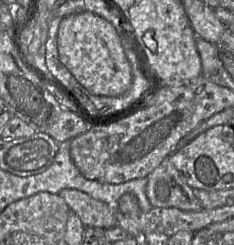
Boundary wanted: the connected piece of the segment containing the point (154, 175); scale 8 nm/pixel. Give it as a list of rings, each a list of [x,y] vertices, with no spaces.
[[[165,158],[148,176],[146,196],[152,207],[175,207],[184,211],[203,208],[193,189]]]

